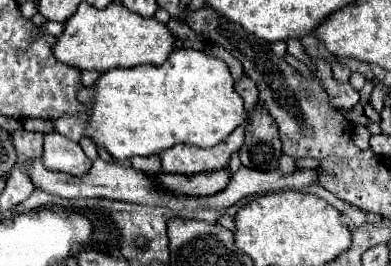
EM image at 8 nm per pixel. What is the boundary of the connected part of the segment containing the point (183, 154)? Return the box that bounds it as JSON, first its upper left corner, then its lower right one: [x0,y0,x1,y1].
[159,126,245,174]

